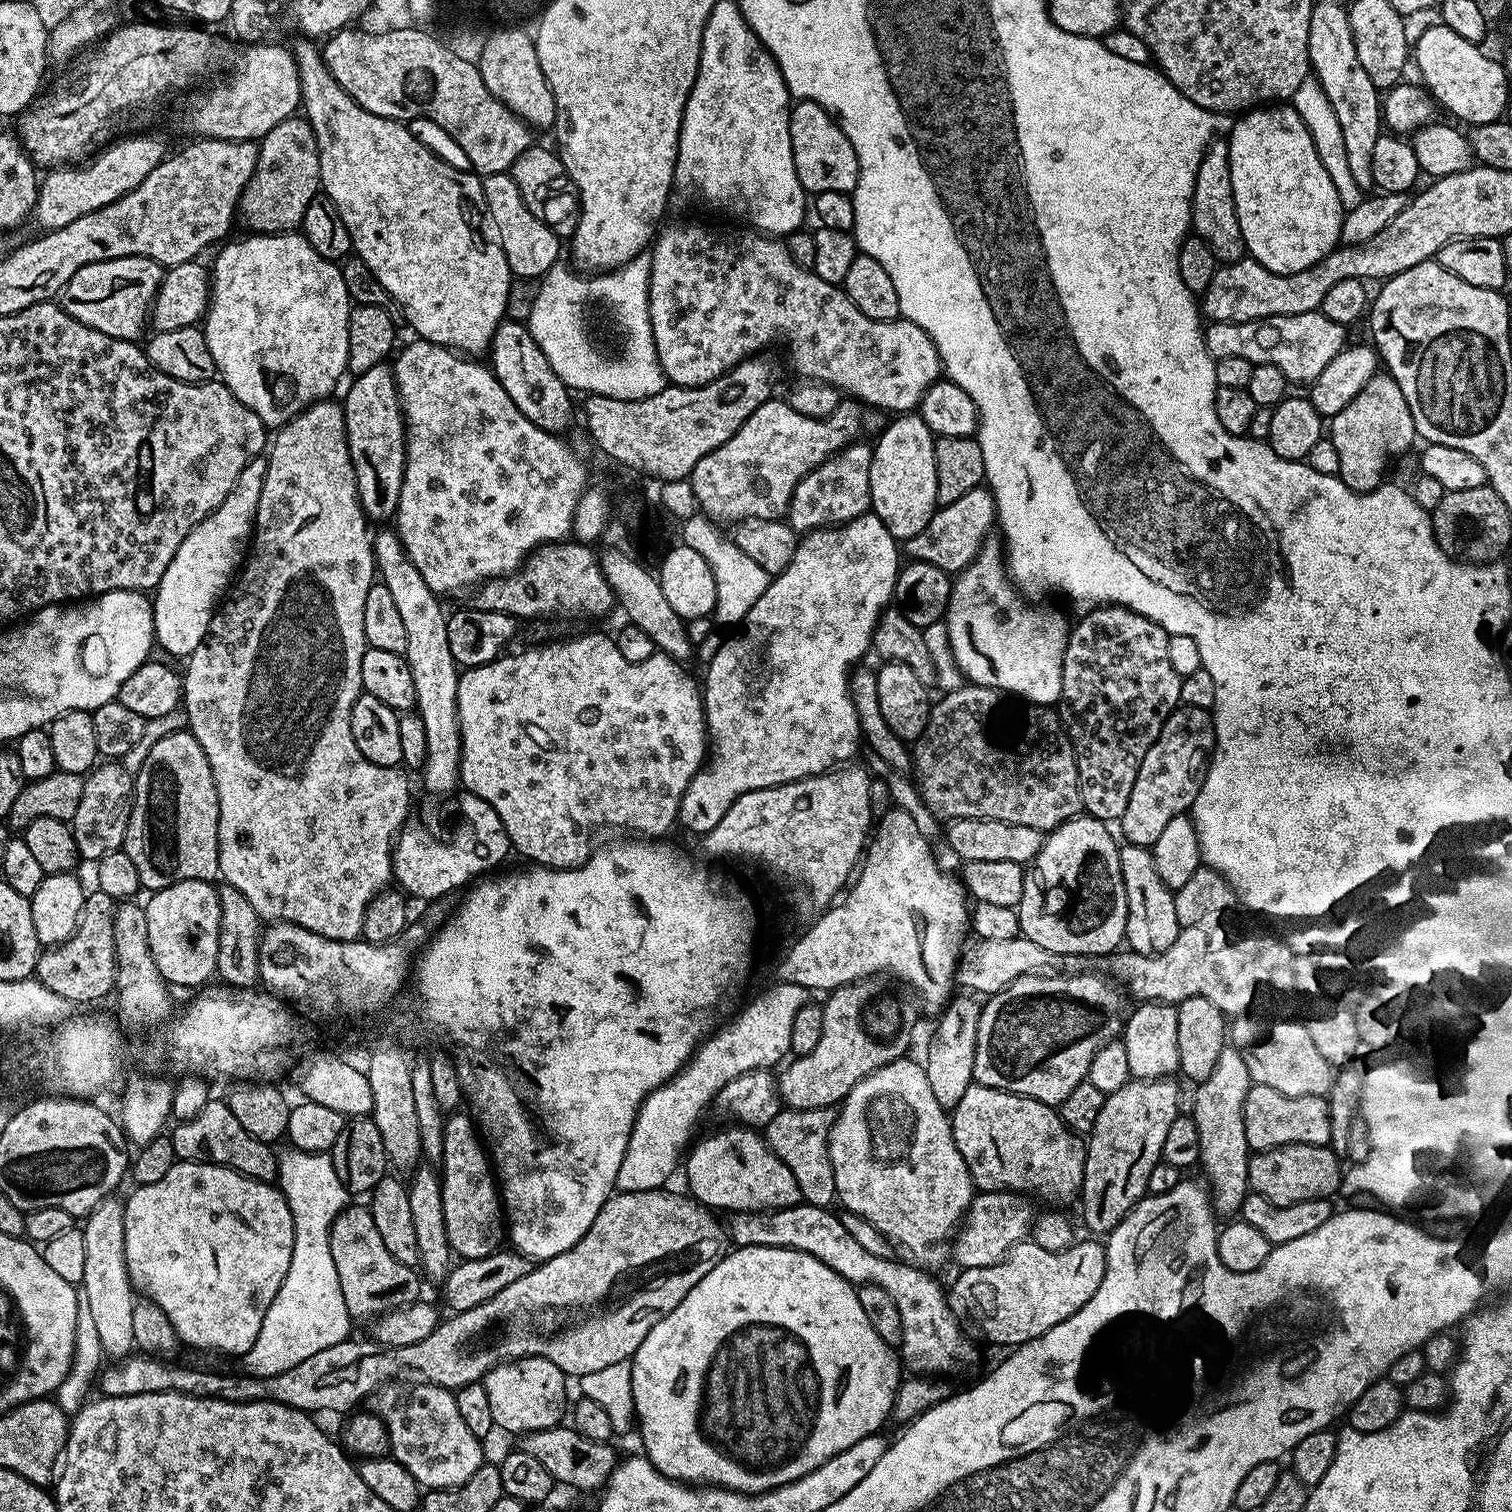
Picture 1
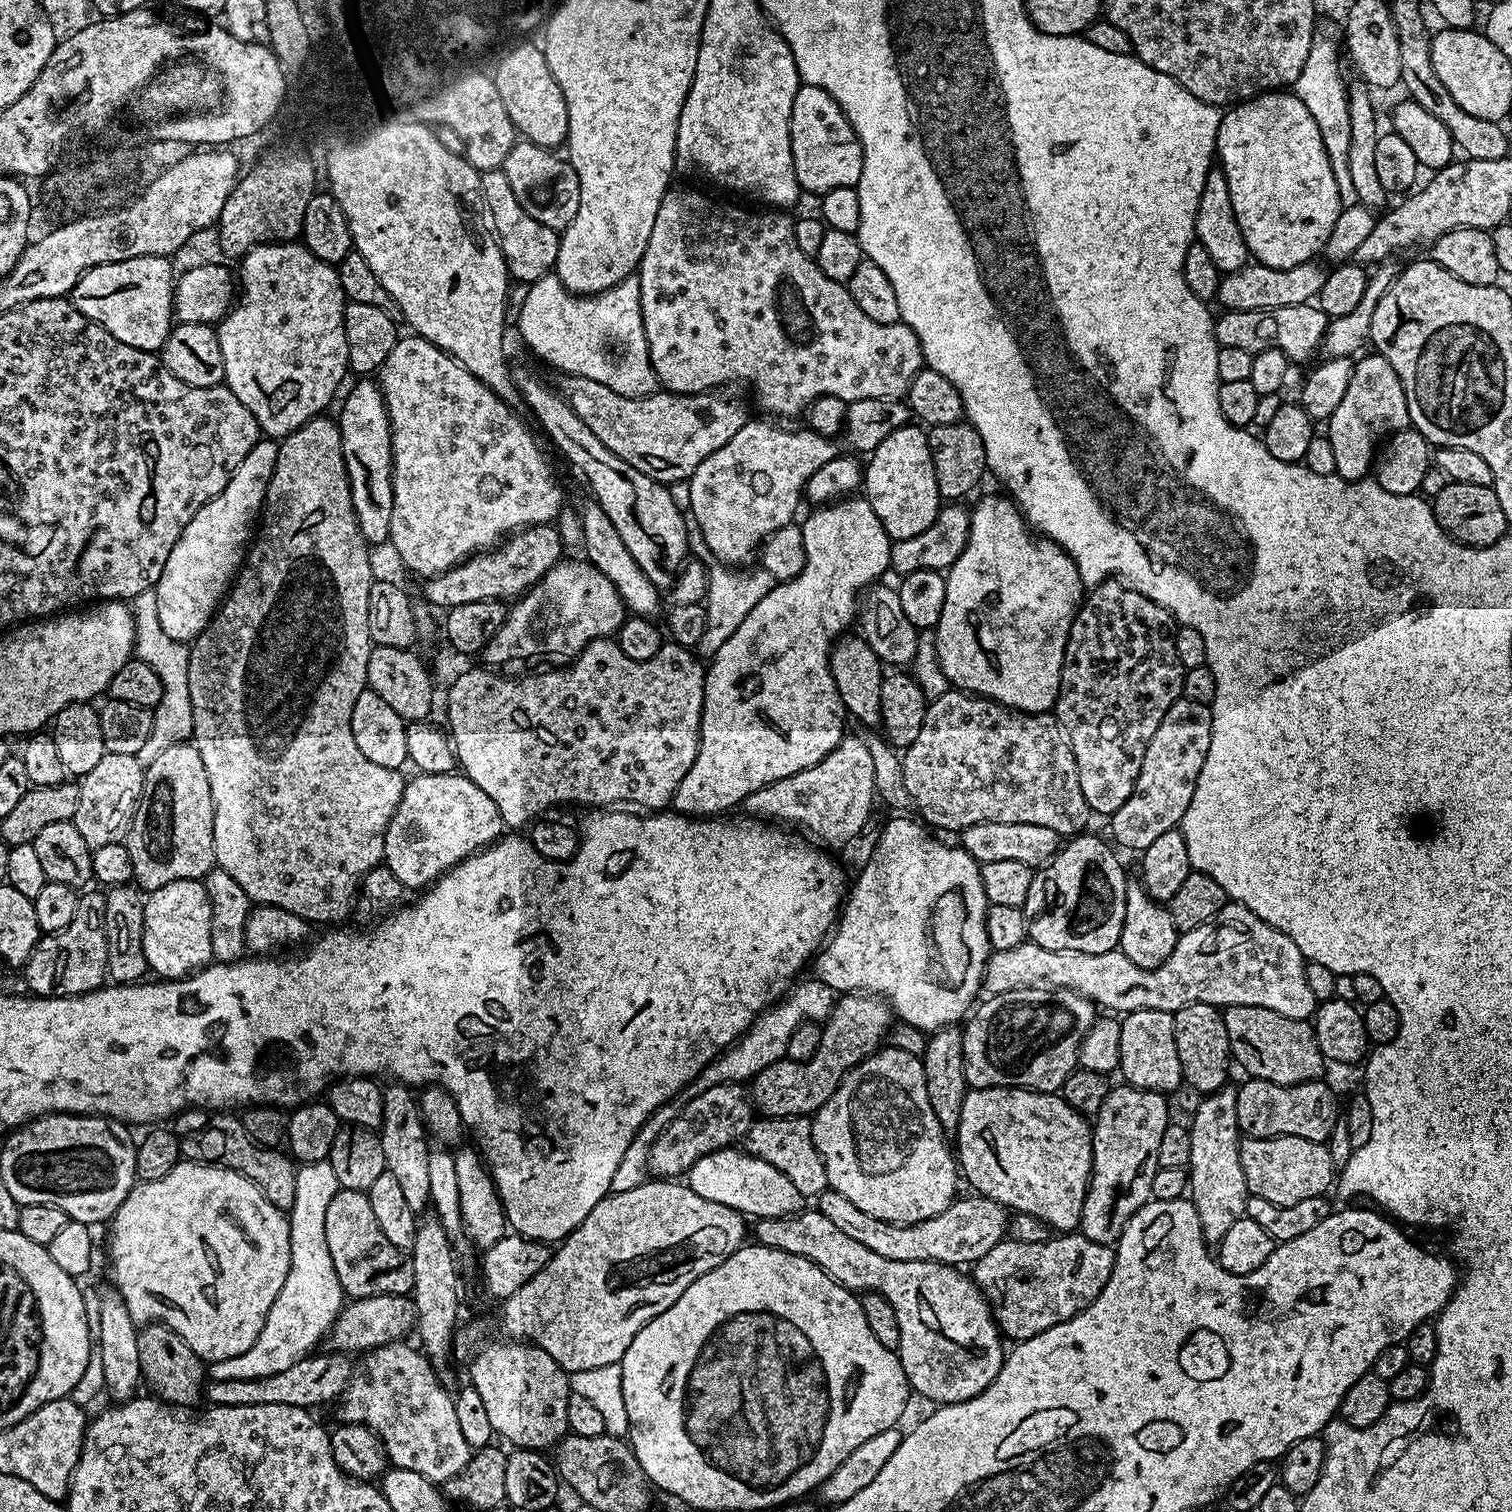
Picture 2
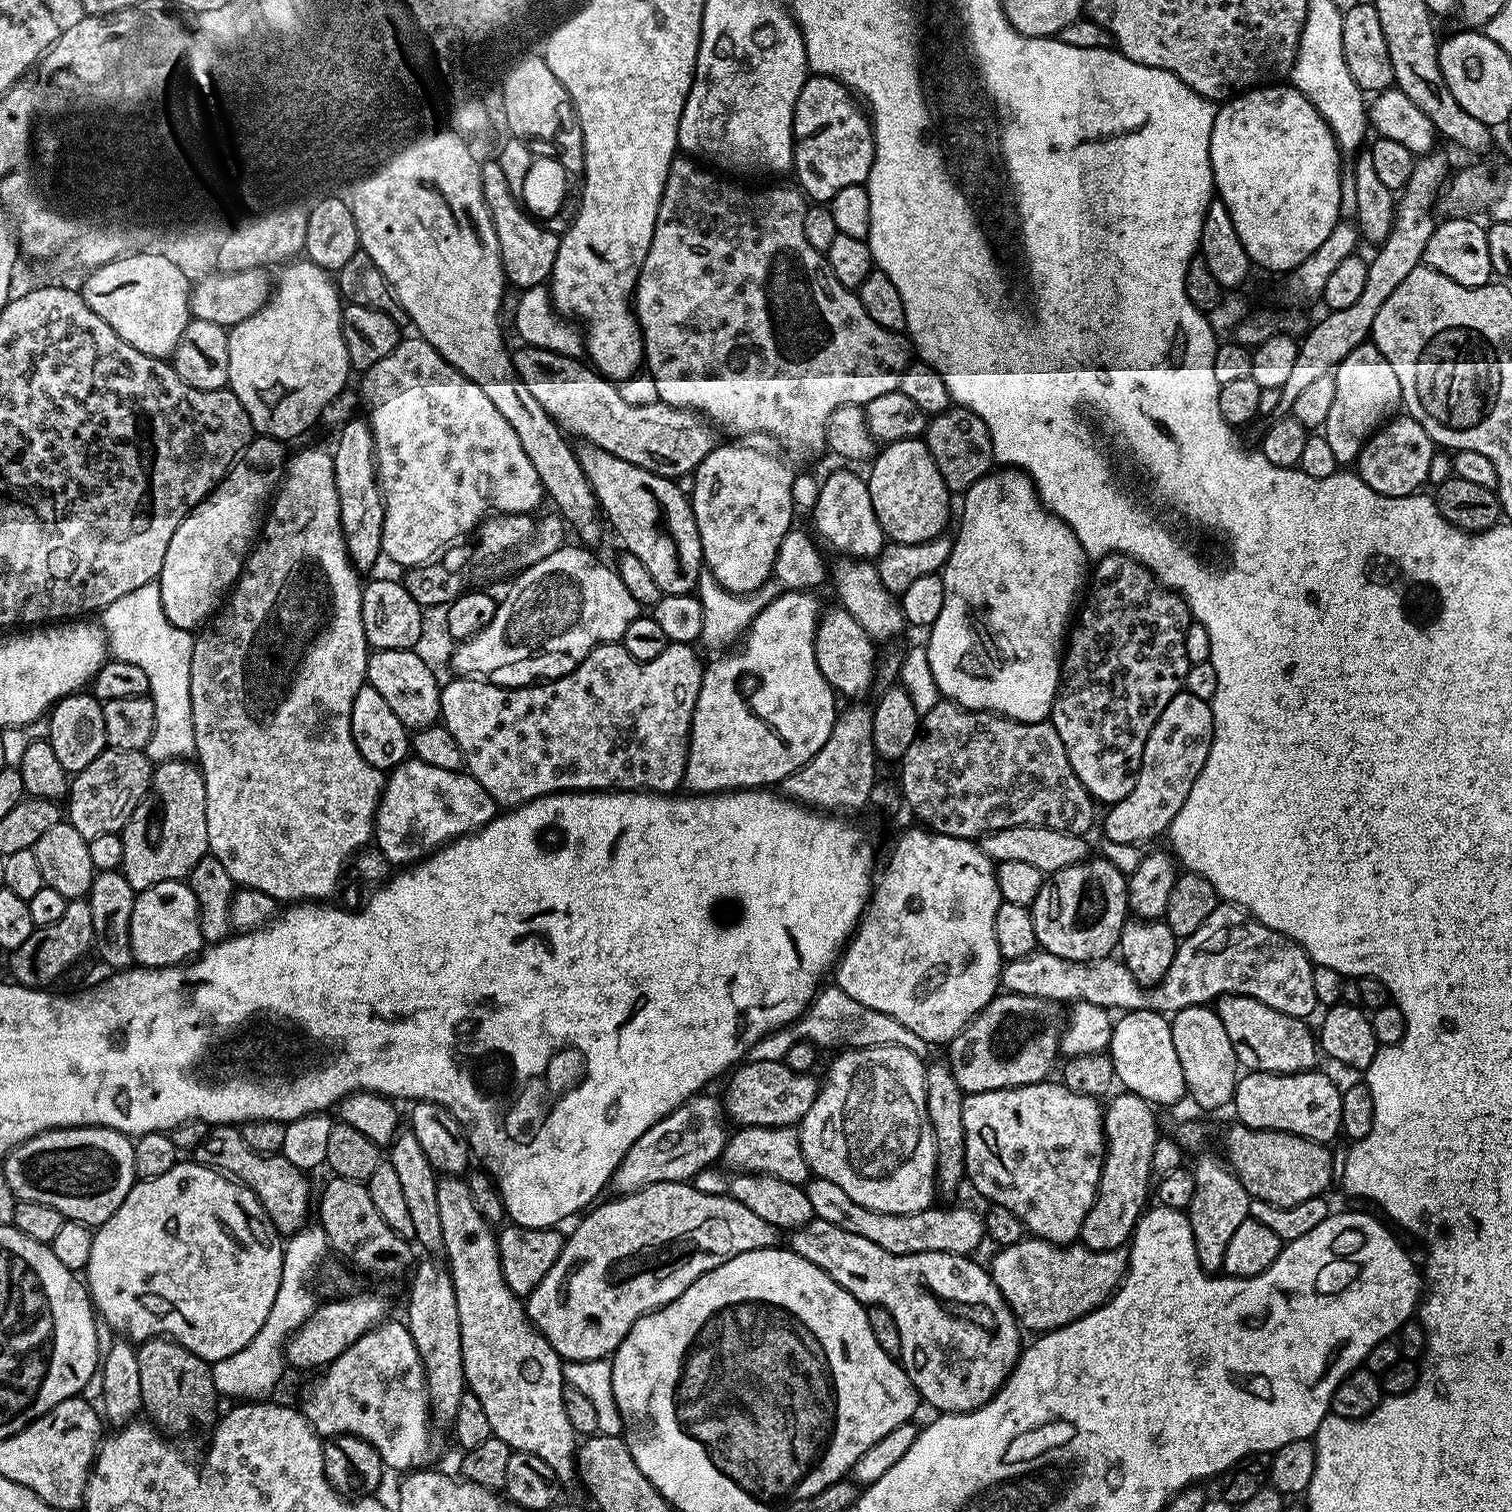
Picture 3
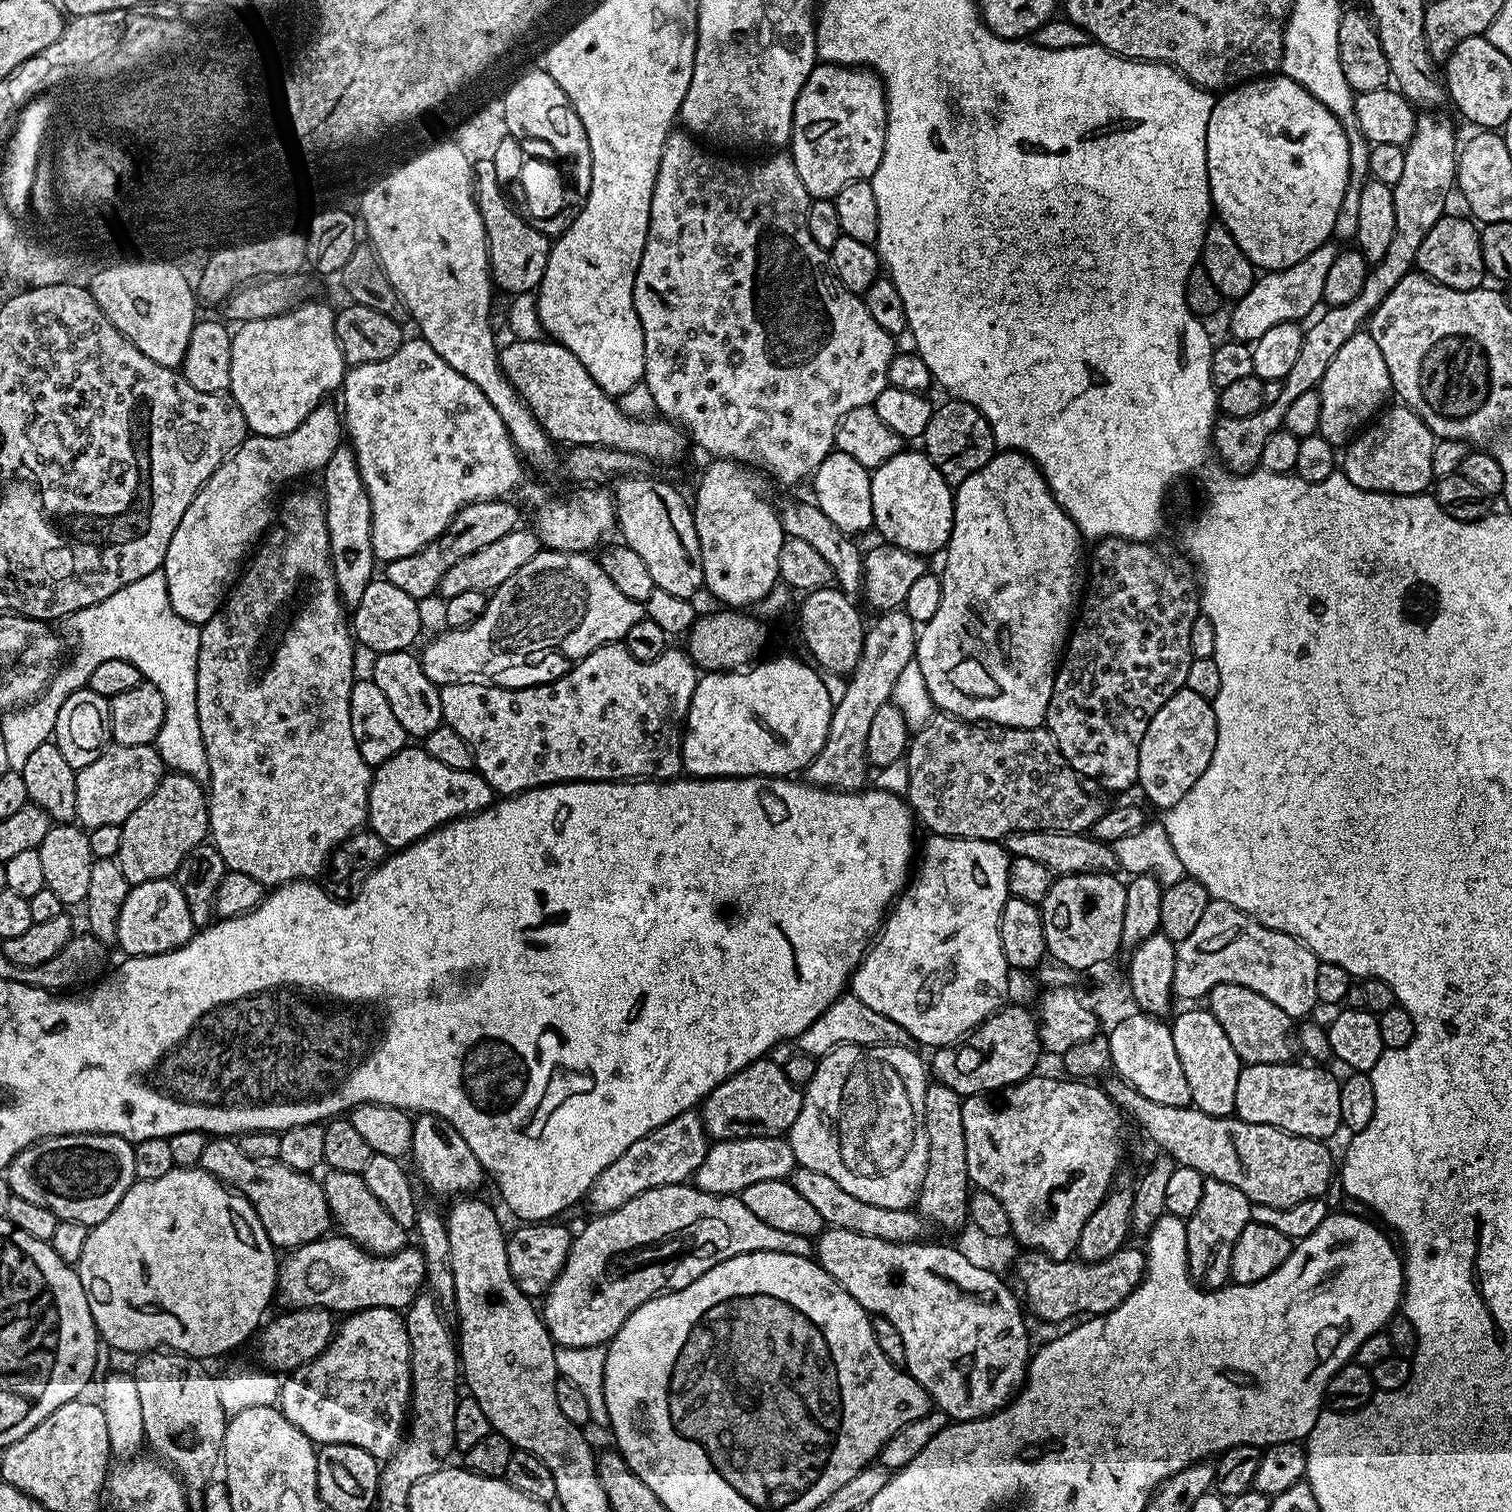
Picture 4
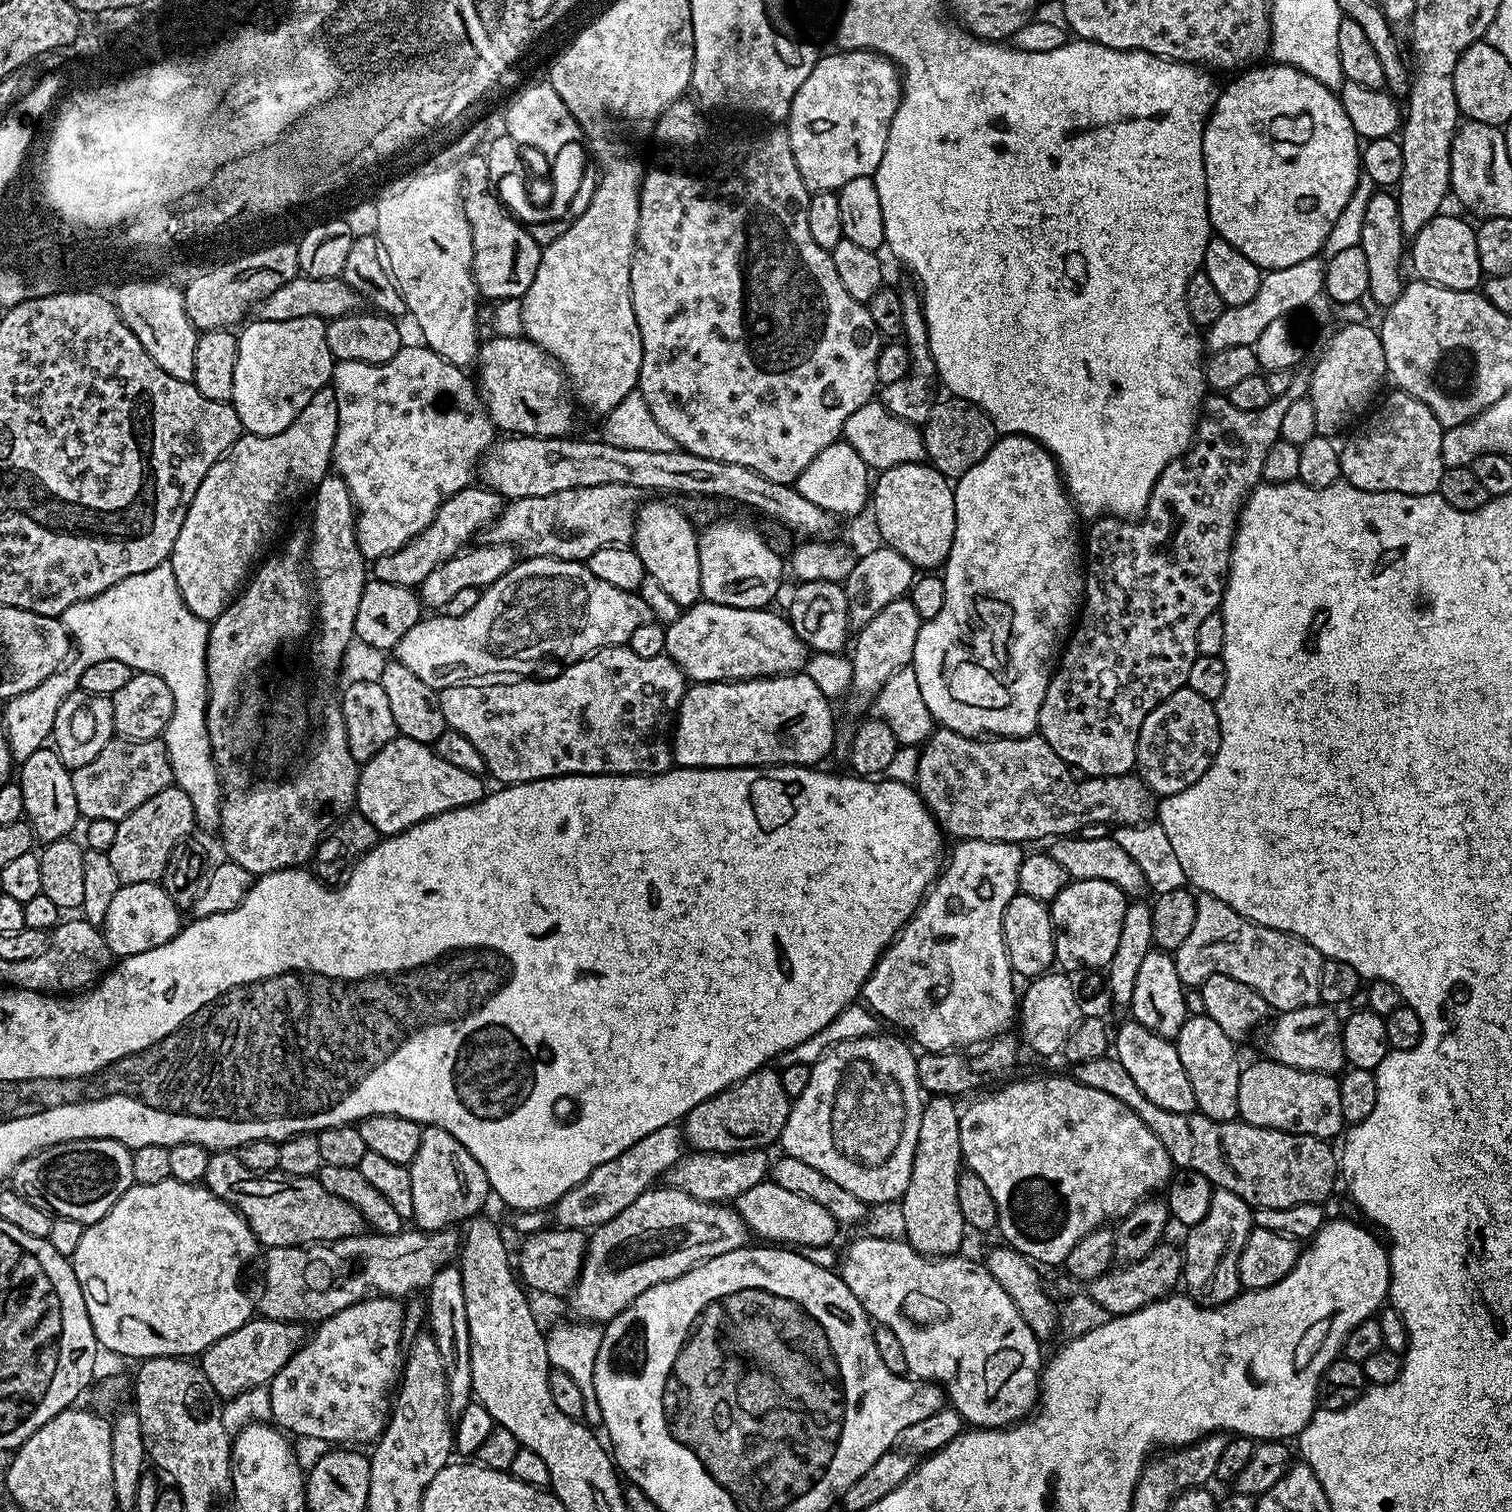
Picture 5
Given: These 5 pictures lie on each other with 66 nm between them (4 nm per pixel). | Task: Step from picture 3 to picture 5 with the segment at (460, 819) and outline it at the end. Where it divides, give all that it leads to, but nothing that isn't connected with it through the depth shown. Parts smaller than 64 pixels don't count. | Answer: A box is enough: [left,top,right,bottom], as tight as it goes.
[354,734,486,838]

